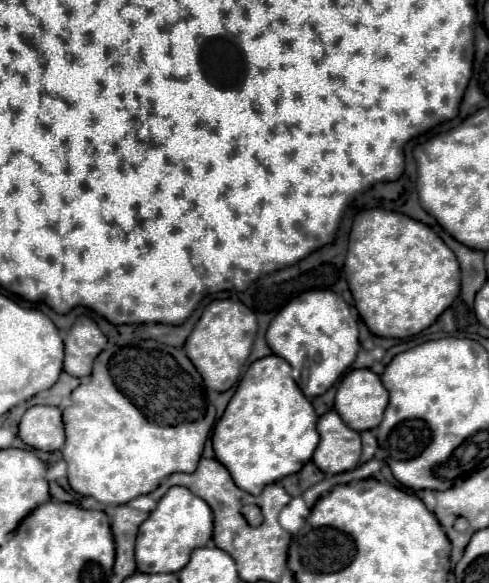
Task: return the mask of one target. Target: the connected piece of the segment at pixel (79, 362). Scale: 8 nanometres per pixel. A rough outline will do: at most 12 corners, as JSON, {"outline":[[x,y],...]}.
{"outline":[[80,316],[64,338],[64,372],[90,376],[106,336]]}

